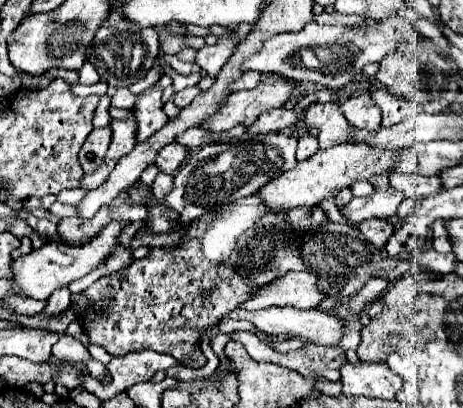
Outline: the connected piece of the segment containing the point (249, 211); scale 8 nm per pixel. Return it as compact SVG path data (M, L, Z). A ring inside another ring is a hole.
M254 195L236 199L214 211L214 215L202 215L198 221L194 221L178 249L152 249L148 257L136 259L130 267L92 283L84 291L90 307L82 315L82 325L90 341L106 347L112 357L124 357L132 351L152 349L172 355L186 367L202 367L204 355L198 349L202 331L206 327L218 325L228 311L236 309L244 299L248 299L256 287L276 279L276 275L304 271L304 263L300 263L300 255L296 255L296 243L300 243L300 235L306 235L306 231L326 223L326 215L312 213L316 207L290 211L288 215L268 215L268 211L260 215L262 209L264 207L260 207L260 199ZM208 283L212 283L216 291L212 291L212 299L200 299L200 287L208 287Z

